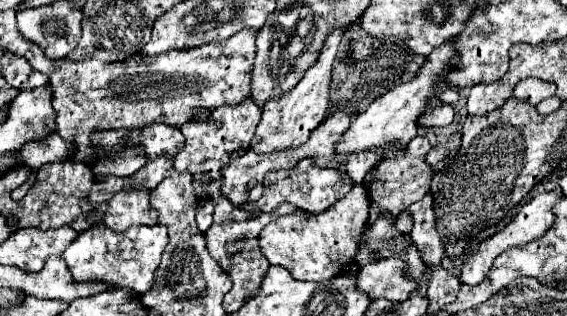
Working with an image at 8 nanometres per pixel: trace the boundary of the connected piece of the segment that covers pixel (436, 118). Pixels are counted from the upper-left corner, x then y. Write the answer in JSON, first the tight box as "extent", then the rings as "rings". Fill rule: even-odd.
{"extent":[417,104,453,127],"rings":[[[443,104],[440,107],[436,106],[431,113],[423,114],[417,119],[417,125],[423,125],[423,127],[432,126],[447,126],[452,123],[453,108],[451,105]],[[445,109],[445,111],[441,111]]]}

